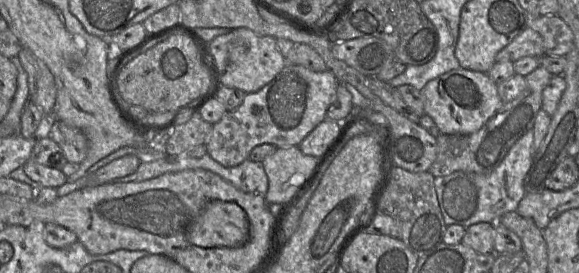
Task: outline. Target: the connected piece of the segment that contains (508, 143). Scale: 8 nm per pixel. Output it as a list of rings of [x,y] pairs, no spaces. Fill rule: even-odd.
[[[539,65],[525,76],[526,88],[515,99],[505,103],[477,132],[470,135],[440,133],[437,137],[437,156],[428,171],[435,177],[455,171],[489,174],[506,157],[512,146],[533,130],[538,112],[542,109],[542,92],[553,75]]]

